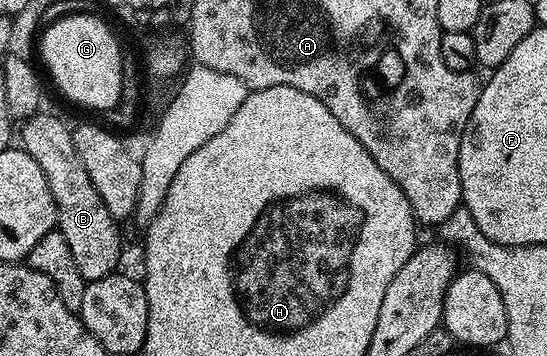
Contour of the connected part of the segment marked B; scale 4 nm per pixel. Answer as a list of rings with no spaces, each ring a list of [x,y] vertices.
[[[46,111],[26,118],[22,125],[21,148],[33,155],[49,183],[49,191],[55,200],[57,232],[65,235],[65,243],[69,243],[69,251],[73,251],[73,263],[77,263],[77,271],[81,271],[86,282],[96,281],[116,272],[120,268],[119,256],[123,253],[123,241],[119,238],[120,222],[109,215],[109,207],[105,207],[97,187],[93,187],[89,171],[81,167],[81,159],[75,150],[69,125],[67,129],[61,118],[50,117]]]

